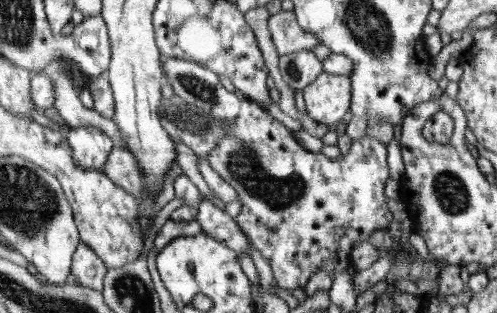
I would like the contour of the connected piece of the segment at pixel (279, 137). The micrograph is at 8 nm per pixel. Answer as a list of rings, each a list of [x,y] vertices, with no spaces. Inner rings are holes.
[[[171,57],[164,60],[175,95],[188,106],[210,112],[224,128],[226,135],[217,140],[218,145],[207,156],[208,163],[239,195],[242,207],[234,220],[268,261],[278,286],[289,290],[302,288],[318,270],[326,270],[332,280],[337,275],[348,274],[354,282],[357,272],[352,261],[352,248],[358,242],[368,241],[372,232],[387,228],[392,222],[392,212],[384,198],[384,186],[390,178],[386,144],[374,137],[362,137],[352,140],[348,154],[335,160],[321,153],[314,154],[302,147],[293,131],[266,108],[247,98],[239,100],[235,92],[226,90],[212,70],[190,60]]]

